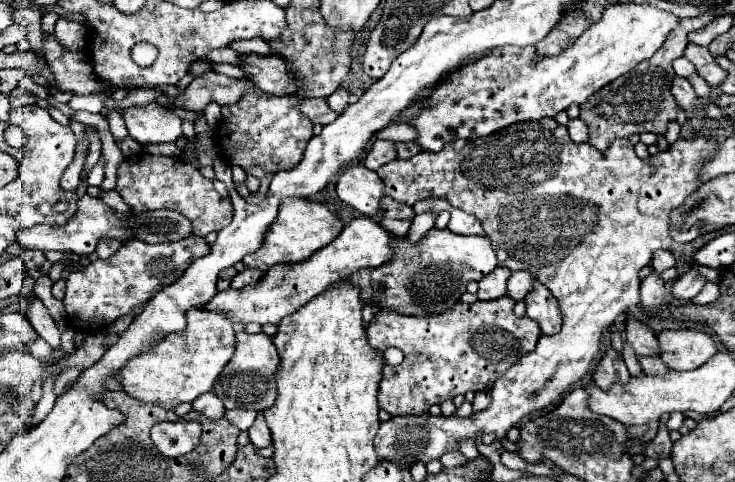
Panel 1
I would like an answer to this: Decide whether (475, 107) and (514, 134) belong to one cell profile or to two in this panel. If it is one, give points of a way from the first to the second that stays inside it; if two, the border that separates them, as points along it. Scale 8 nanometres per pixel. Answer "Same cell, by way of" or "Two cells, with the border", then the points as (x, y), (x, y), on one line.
Two cells, with the border (422, 151), (439, 152), (449, 141), (486, 137), (515, 123), (542, 119)

